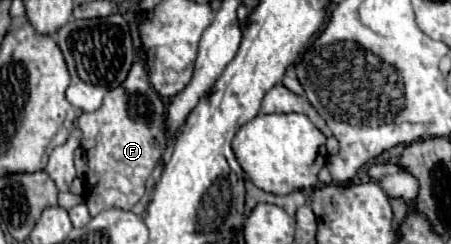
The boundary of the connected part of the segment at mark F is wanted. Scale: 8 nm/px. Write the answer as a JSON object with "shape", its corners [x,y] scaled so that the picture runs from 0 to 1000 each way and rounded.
{"shape":[[[304,238],[282,328],[237,377],[220,451],[184,459],[171,484],[171,516],[180,533],[180,607],[197,672],[188,738],[188,836],[197,877],[215,885],[237,852],[290,861],[322,795],[322,738],[366,607],[366,434],[330,336],[322,238]]]}

